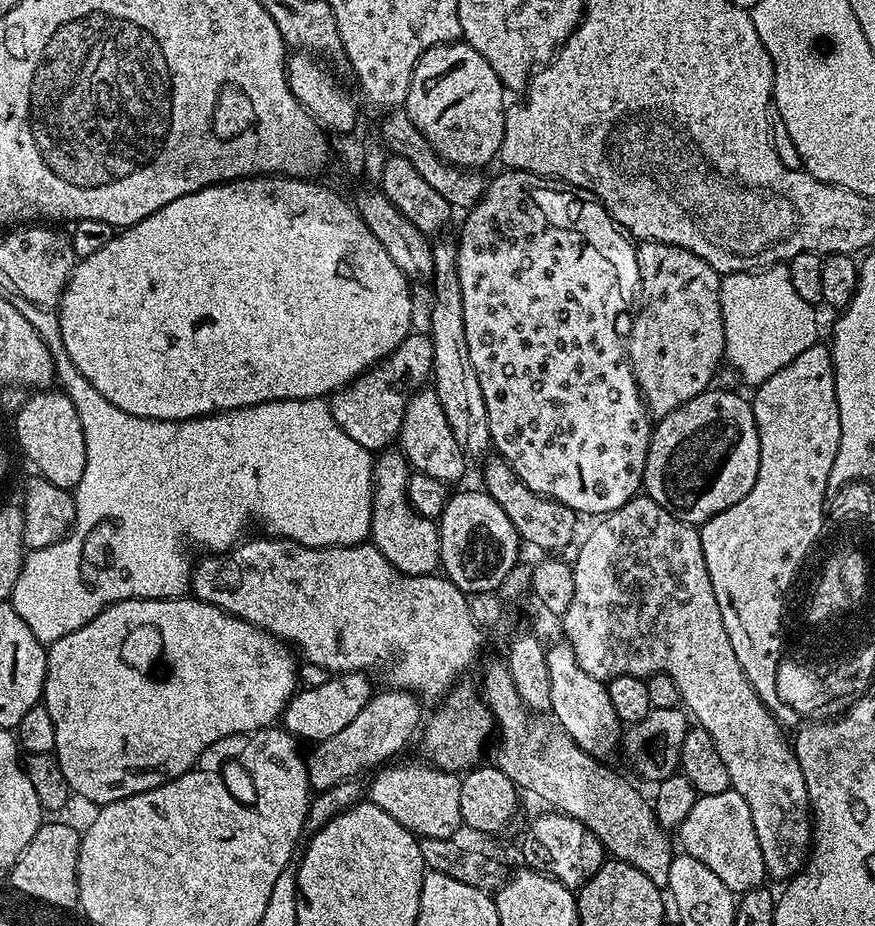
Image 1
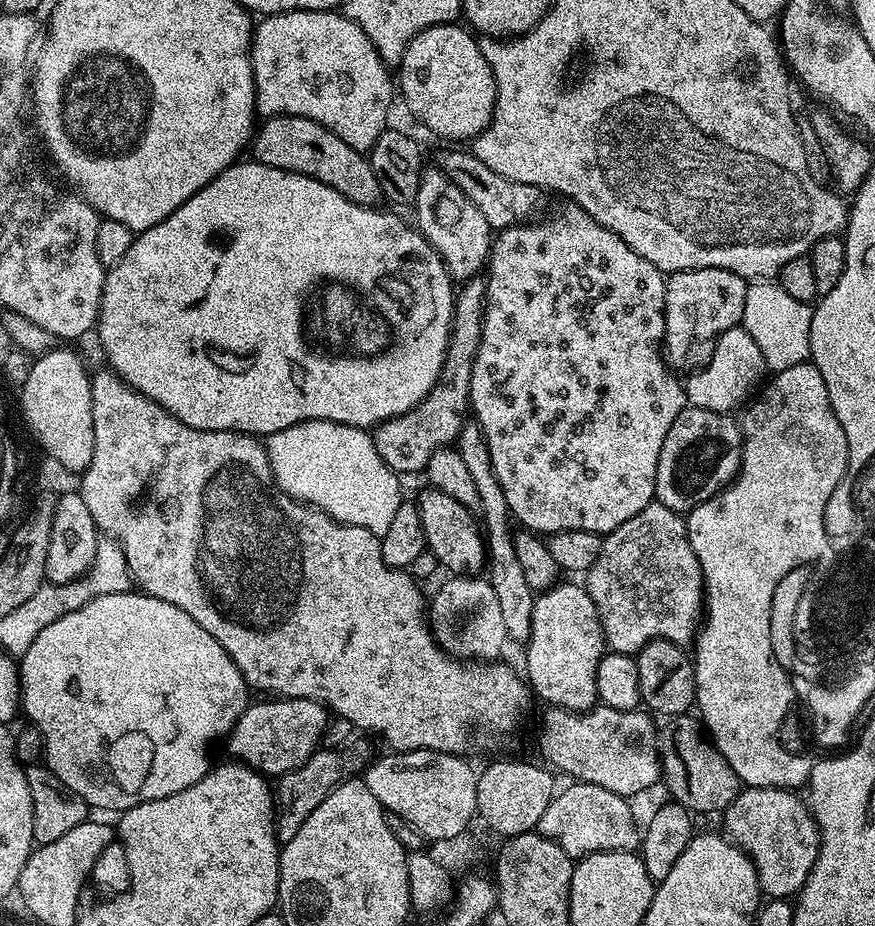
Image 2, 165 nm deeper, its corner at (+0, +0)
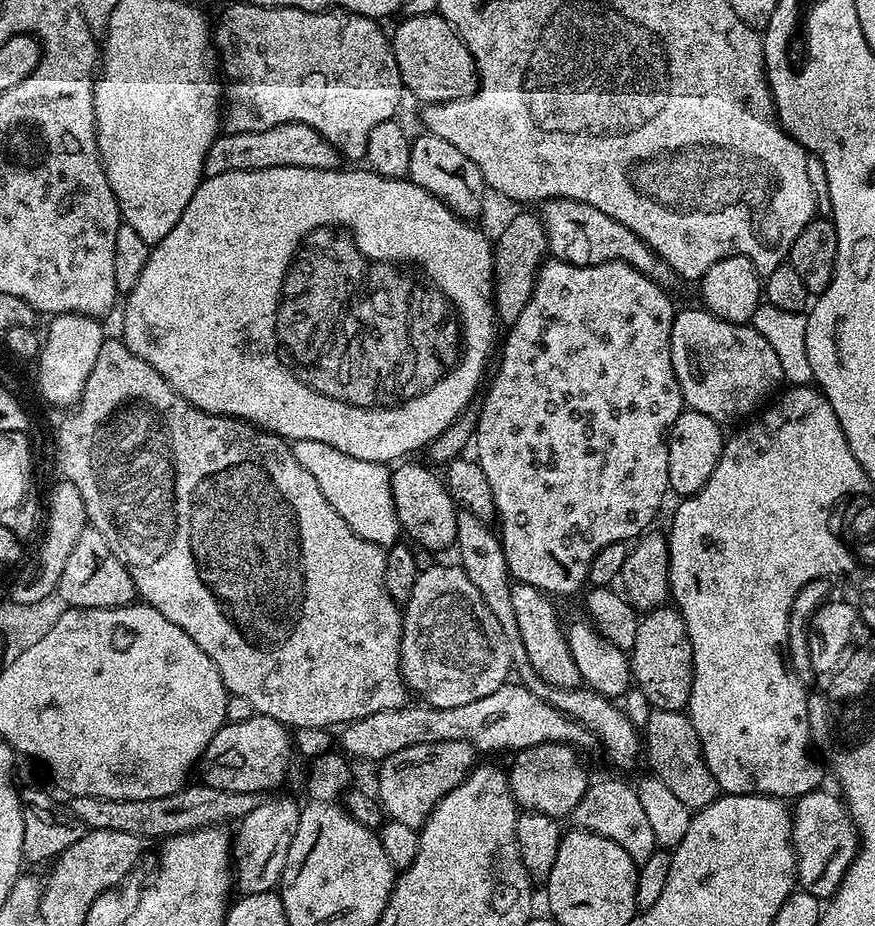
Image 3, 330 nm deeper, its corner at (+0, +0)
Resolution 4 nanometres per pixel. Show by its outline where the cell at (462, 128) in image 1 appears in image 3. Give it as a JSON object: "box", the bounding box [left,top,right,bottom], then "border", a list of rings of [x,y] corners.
{"box":[391,14,478,104],"border":[[[439,14],[431,16],[410,16],[401,19],[401,24],[396,29],[391,29],[392,53],[398,62],[398,74],[405,89],[412,92],[424,104],[445,104],[461,100],[467,96],[473,96],[478,87],[476,75],[476,63],[470,54],[470,50],[458,38],[458,34],[446,23]]]}

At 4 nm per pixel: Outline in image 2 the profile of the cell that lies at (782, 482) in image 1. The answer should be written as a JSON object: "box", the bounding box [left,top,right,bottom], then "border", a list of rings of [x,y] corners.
{"box":[686,364,850,790],"border":[[[815,364],[790,366],[771,378],[743,409],[744,420],[739,425],[744,449],[735,480],[686,516],[690,546],[704,575],[706,613],[694,640],[695,707],[700,708],[698,716],[712,745],[730,762],[730,770],[734,770],[741,785],[800,790],[807,785],[814,760],[808,757],[803,743],[792,744],[791,730],[783,728],[784,720],[795,719],[796,714],[792,711],[788,682],[769,656],[767,610],[778,582],[789,568],[799,565],[800,560],[808,560],[812,556],[812,544],[824,540],[820,536],[820,527],[826,523],[824,511],[840,479],[849,475],[850,467],[842,422],[838,422],[838,414],[830,406],[826,382],[822,382],[822,374],[818,374]]]}

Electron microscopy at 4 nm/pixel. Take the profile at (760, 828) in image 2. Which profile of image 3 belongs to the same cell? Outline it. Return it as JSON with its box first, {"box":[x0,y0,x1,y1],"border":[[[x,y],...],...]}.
{"box":[792,790,858,902],"border":[[[817,790],[807,792],[805,796],[799,797],[795,801],[792,813],[792,848],[796,851],[796,875],[798,884],[803,891],[814,894],[821,902],[831,900],[832,896],[840,888],[840,883],[844,880],[844,875],[848,872],[848,867],[852,865],[858,851],[858,837],[856,834],[856,824],[852,816],[848,813],[848,806],[835,791],[824,792]]]}

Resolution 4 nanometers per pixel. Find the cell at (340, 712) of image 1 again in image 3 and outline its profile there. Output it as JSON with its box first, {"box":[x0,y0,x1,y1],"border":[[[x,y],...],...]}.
{"box":[202,714,292,794],"border":[[[248,714],[245,720],[224,723],[214,734],[202,757],[203,783],[227,792],[268,794],[284,780],[292,760],[292,740],[289,729],[274,718]]]}

